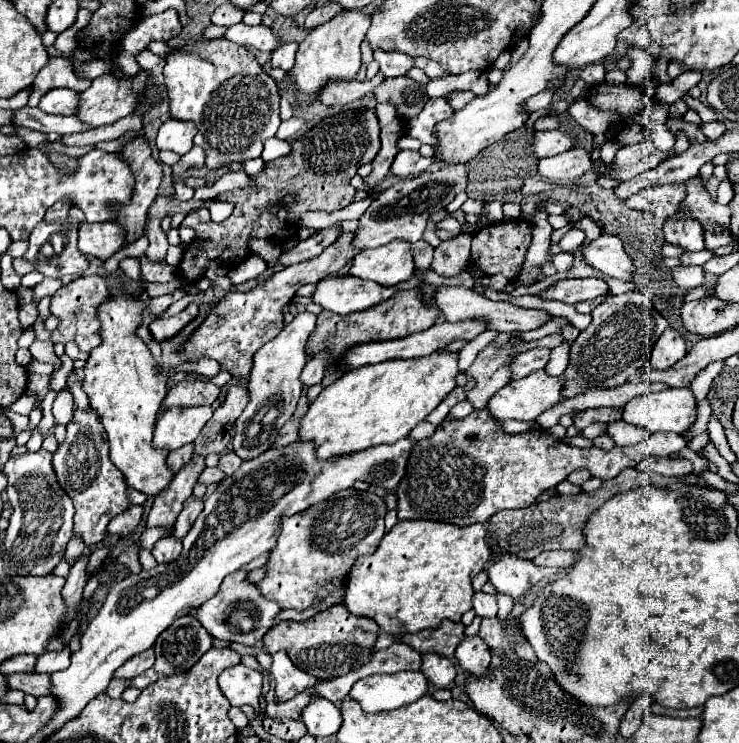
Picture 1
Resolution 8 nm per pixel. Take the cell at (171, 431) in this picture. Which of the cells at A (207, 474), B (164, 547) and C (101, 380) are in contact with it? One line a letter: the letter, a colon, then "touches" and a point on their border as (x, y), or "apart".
A: apart
B: apart
C: touches (151, 440)

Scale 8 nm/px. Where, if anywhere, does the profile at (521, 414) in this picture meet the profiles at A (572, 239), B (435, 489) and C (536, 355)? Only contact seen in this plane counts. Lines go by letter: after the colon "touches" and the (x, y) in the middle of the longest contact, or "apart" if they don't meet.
A: apart
B: touches (492, 415)
C: touches (526, 375)

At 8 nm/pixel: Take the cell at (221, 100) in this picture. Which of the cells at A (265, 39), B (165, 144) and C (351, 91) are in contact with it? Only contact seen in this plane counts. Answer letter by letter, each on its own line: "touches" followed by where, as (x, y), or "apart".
A: touches (236, 43)
B: touches (191, 123)
C: apart

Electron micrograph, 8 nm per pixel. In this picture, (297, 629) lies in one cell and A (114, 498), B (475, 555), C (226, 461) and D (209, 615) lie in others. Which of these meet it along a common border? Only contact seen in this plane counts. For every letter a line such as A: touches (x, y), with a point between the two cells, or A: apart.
A: apart
B: touches (362, 616)
C: apart
D: touches (266, 633)

